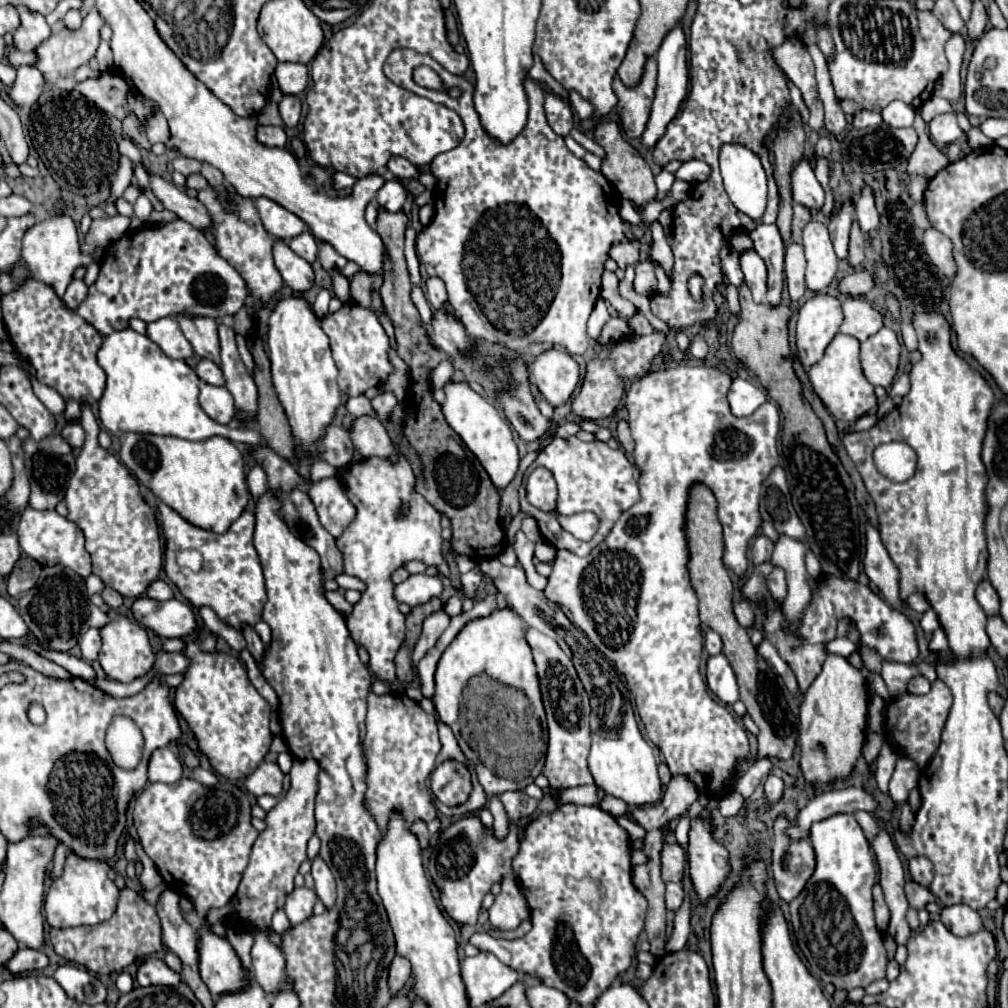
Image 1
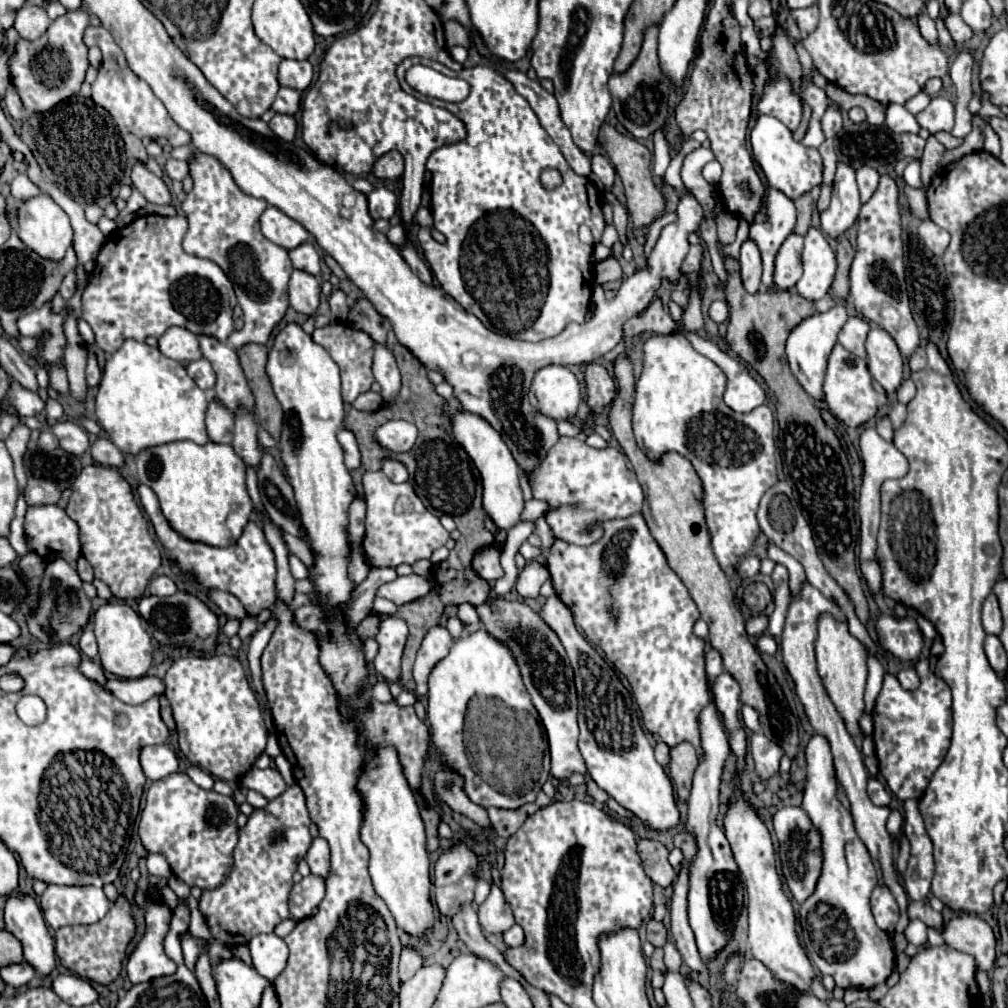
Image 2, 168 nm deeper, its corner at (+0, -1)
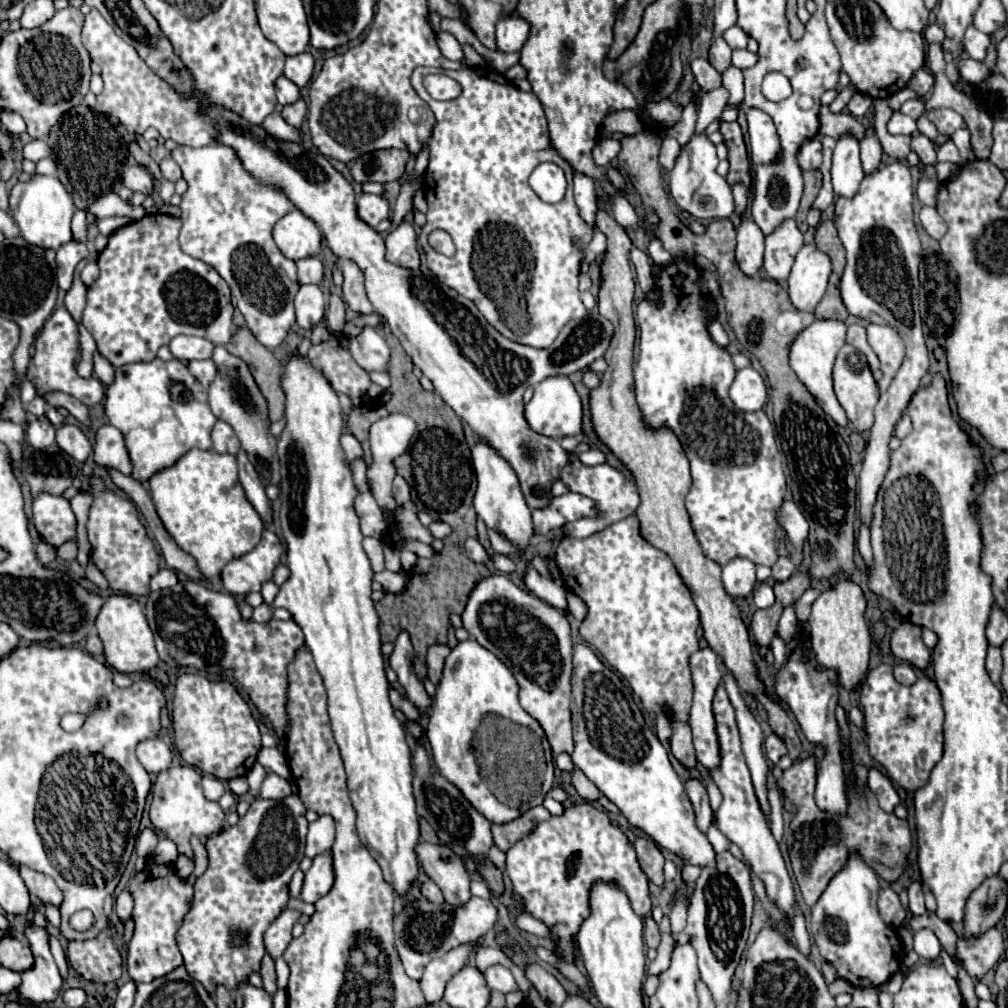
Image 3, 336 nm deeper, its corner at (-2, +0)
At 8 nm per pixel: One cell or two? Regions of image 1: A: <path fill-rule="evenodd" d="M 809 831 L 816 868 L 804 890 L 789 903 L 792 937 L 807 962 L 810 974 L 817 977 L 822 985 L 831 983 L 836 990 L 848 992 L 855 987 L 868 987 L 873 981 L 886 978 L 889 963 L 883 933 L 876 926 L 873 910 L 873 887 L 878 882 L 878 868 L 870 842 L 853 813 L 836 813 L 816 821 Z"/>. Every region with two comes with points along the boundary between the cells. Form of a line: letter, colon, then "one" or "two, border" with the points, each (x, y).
A: one

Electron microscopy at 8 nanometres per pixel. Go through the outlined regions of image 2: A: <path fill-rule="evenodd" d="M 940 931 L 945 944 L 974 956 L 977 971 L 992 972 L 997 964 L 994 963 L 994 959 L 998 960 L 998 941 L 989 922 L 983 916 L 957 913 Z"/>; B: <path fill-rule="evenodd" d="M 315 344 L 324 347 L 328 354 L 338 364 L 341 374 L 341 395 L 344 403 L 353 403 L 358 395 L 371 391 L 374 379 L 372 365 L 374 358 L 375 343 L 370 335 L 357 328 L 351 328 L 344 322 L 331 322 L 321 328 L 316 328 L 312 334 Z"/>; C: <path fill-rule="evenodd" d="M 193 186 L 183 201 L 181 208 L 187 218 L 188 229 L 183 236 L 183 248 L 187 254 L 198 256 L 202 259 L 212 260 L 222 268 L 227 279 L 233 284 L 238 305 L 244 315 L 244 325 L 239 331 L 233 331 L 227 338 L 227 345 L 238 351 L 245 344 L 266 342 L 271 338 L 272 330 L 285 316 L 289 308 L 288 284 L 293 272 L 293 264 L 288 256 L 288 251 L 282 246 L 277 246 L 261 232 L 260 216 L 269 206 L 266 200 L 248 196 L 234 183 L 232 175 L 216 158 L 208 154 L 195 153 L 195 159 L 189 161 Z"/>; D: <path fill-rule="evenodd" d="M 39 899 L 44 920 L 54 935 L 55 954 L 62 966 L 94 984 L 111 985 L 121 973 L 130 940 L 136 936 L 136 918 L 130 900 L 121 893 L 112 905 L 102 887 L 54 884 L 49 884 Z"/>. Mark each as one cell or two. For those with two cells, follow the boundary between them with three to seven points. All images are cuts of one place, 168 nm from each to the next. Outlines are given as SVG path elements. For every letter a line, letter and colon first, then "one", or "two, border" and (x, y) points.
A: one
B: one
C: one
D: two, border (112, 905), (94, 923), (63, 925), (52, 932)

